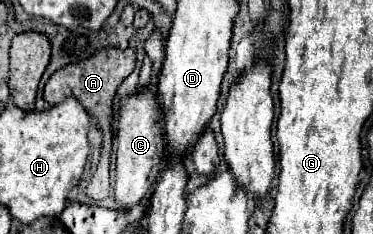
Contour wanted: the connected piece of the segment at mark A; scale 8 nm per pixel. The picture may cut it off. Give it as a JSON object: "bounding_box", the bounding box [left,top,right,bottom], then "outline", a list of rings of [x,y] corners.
{"bounding_box":[44,46,136,200],"outline":[[[128,46],[124,50],[122,48],[104,48],[104,50],[98,50],[96,54],[92,54],[92,58],[86,58],[84,62],[68,64],[68,66],[60,68],[56,74],[52,74],[52,78],[44,86],[44,100],[48,104],[54,106],[54,104],[66,100],[68,96],[74,96],[96,118],[96,124],[104,132],[104,142],[102,142],[102,154],[100,154],[98,170],[96,170],[92,182],[86,188],[86,194],[90,198],[94,198],[94,200],[102,200],[102,198],[108,198],[112,194],[110,174],[108,174],[110,152],[112,152],[112,138],[114,138],[114,130],[112,130],[112,122],[114,122],[114,116],[112,116],[112,100],[114,100],[116,88],[122,84],[122,80],[134,68],[136,68],[136,50],[134,50],[134,46]]]}

